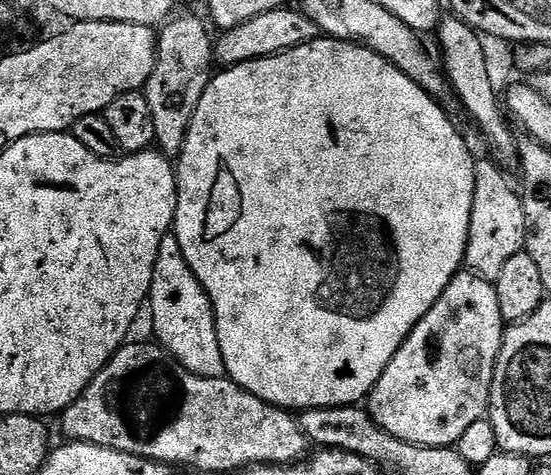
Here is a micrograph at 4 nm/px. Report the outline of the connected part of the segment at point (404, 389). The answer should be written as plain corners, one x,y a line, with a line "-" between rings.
462,270
454,276
453,281
447,286
447,290
443,290
443,294
435,302
435,306
431,306
431,310
423,317
421,321
411,330
411,334
401,343
401,348
395,354
395,358
391,358
391,362
387,366
387,370
383,370
383,374
379,378
379,382
375,382
375,386
369,391
367,397
367,411
369,417
377,423
387,434
391,434
395,438
399,438
408,444
418,444
419,446
427,446
428,448
452,448
458,442
459,438
463,438
463,433
473,425
474,422
486,419
489,411
489,395
491,394
491,382
495,374
495,366
499,358
499,350
501,343
505,337
506,330
505,319
499,310
499,298
497,297
496,287
490,281
474,276
468,270

